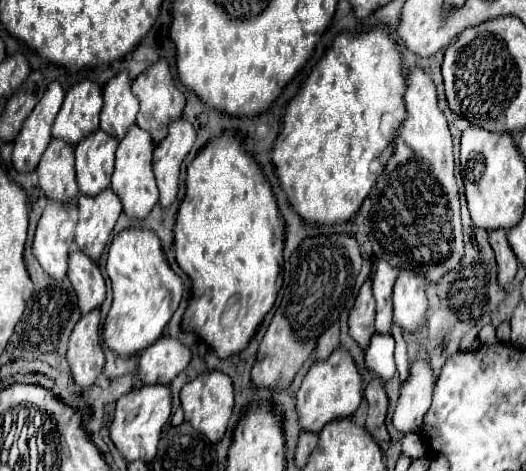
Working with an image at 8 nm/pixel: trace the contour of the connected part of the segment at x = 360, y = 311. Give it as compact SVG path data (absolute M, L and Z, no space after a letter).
M365 281L349 313L349 335L361 349L369 347L369 339L375 333L373 323L375 323L375 299L371 293L371 281Z

